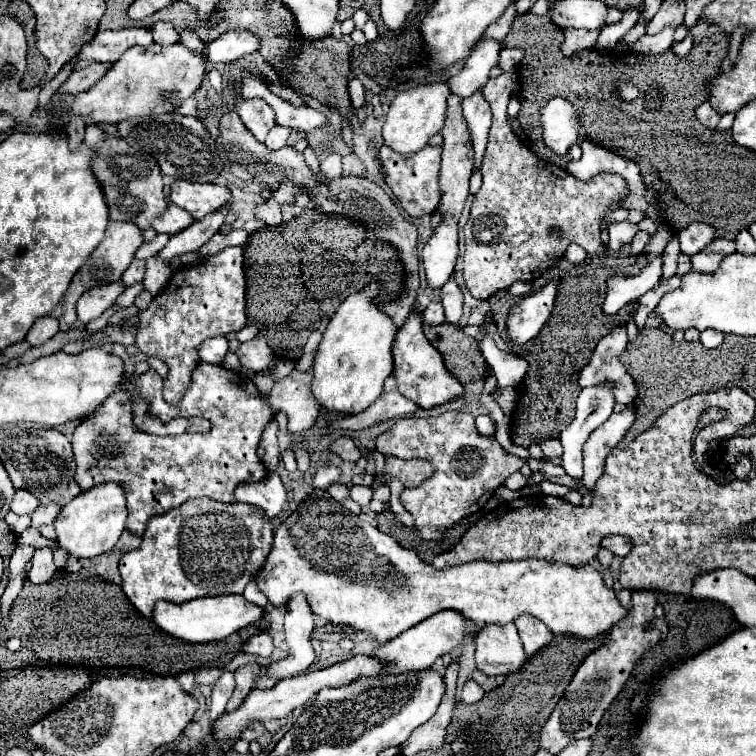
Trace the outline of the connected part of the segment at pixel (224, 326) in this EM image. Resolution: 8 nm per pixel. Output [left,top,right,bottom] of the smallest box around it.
[135,245,245,405]

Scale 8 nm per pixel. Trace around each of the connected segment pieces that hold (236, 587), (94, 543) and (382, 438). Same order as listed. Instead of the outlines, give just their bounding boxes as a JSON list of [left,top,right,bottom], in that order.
[[119,499,273,617],[55,481,127,557],[375,411,519,541]]

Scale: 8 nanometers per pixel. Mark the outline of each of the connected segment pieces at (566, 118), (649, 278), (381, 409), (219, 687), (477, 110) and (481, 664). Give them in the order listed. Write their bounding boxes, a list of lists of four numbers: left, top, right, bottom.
[[541,97,579,155],[602,257,663,314],[329,375,419,431],[209,671,235,733],[463,93,491,171],[475,623,525,675]]

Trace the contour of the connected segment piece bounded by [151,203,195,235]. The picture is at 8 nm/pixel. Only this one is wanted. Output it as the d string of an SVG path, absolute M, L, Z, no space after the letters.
M169 203L167 209L155 219L155 223L151 225L157 233L169 233L169 235L175 235L179 231L183 231L185 227L189 227L195 219L185 213L185 209L179 209L177 205Z

